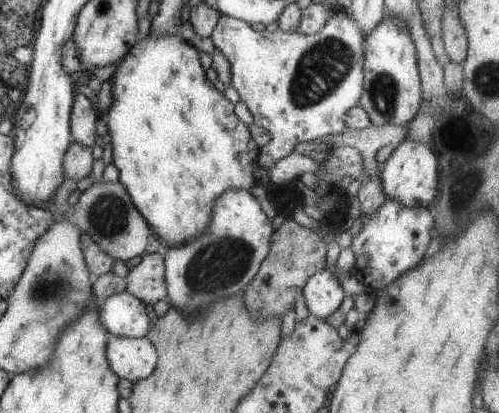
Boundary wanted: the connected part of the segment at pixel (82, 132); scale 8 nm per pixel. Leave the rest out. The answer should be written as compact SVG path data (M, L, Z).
M76 92L69 112L71 141L78 146L91 149L95 145L97 137L95 135L95 122L97 119L92 103L79 92Z

